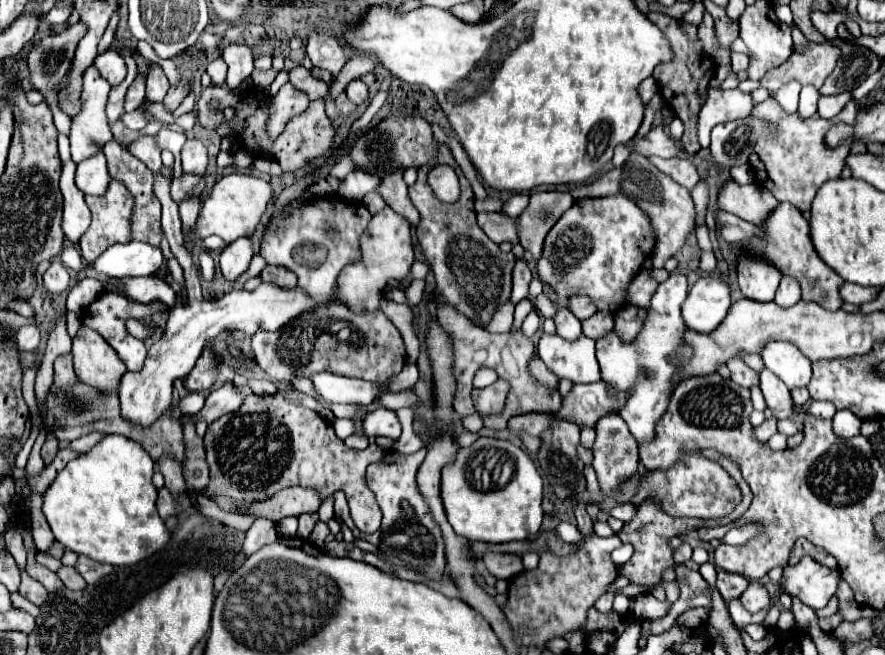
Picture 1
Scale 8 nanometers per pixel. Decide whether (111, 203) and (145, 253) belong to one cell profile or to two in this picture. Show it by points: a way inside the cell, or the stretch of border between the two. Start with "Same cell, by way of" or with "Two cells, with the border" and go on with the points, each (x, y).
Two cells, with the border (93, 263), (94, 260), (96, 260), (98, 256), (101, 256), (110, 246), (115, 246), (119, 243), (127, 244), (128, 242), (132, 241)

